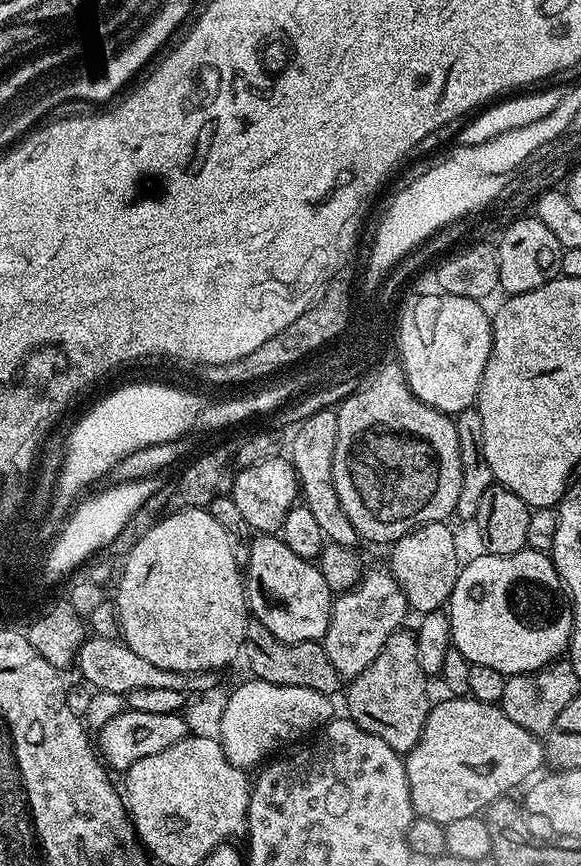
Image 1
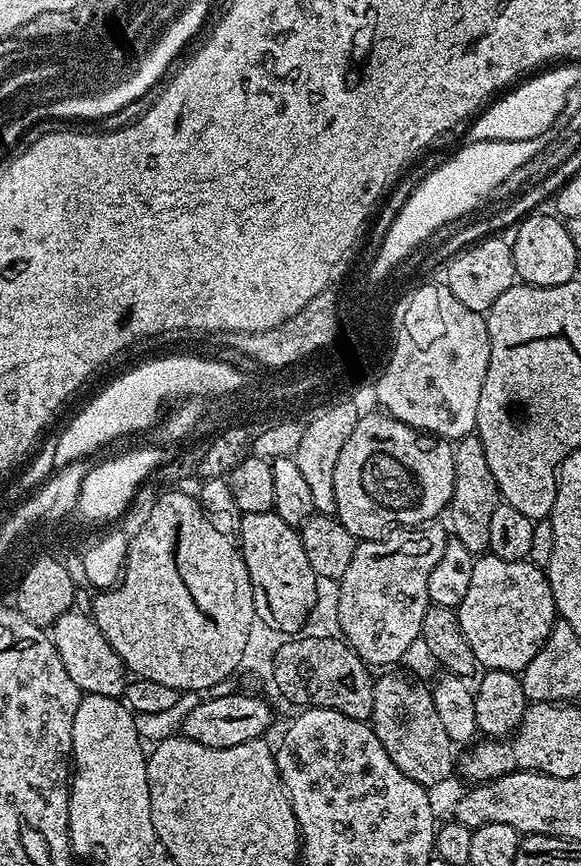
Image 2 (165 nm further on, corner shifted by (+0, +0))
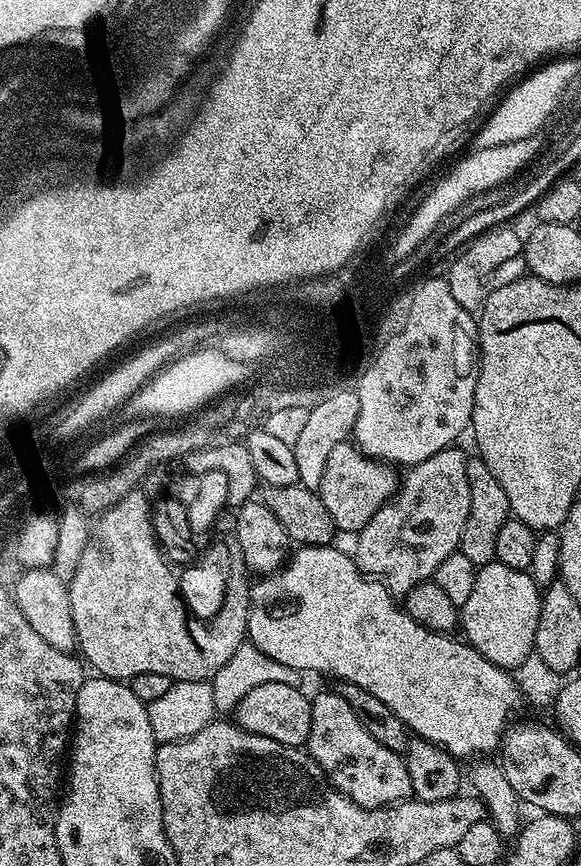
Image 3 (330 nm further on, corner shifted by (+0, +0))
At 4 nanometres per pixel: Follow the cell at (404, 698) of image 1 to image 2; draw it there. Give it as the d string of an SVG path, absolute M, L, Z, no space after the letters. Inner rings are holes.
M396 670L385 672L388 672L385 676L377 675L374 680L374 706L370 719L374 734L378 738L378 742L382 742L386 754L390 754L390 762L394 762L394 766L398 766L398 770L402 770L402 774L406 774L406 778L418 782L423 788L435 789L435 784L442 783L451 772L454 772L454 765L458 760L457 753L452 753L454 743L446 734L441 720L438 719L438 710L434 710L434 698L431 691L424 689L423 692L410 677L399 676Z

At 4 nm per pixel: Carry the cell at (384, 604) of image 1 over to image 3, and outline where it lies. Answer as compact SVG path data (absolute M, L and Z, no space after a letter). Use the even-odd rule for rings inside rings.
M460 446L451 448L443 448L438 454L434 454L430 458L426 458L426 462L421 464L413 464L407 469L408 477L399 481L395 496L388 500L382 506L382 510L378 510L378 514L374 514L374 518L370 518L370 522L366 522L366 526L361 528L356 540L356 552L354 551L354 559L357 568L369 577L375 578L397 598L407 596L410 590L414 590L414 586L424 583L426 580L433 579L438 570L438 566L442 566L442 561L445 558L450 558L450 554L454 554L460 547L460 539L462 538L462 526L466 526L466 517L470 514L470 484L466 478L466 466L468 465L469 457L464 456L464 452Z

